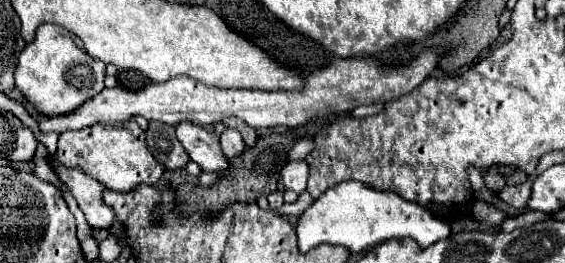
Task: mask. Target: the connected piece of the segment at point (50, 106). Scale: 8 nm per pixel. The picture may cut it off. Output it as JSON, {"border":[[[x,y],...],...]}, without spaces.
{"border":[[[42,25],[36,31],[34,43],[28,43],[18,57],[16,65],[16,89],[22,91],[24,99],[46,117],[66,115],[82,103],[90,101],[104,89],[106,65],[86,53],[82,39],[58,25]]]}

